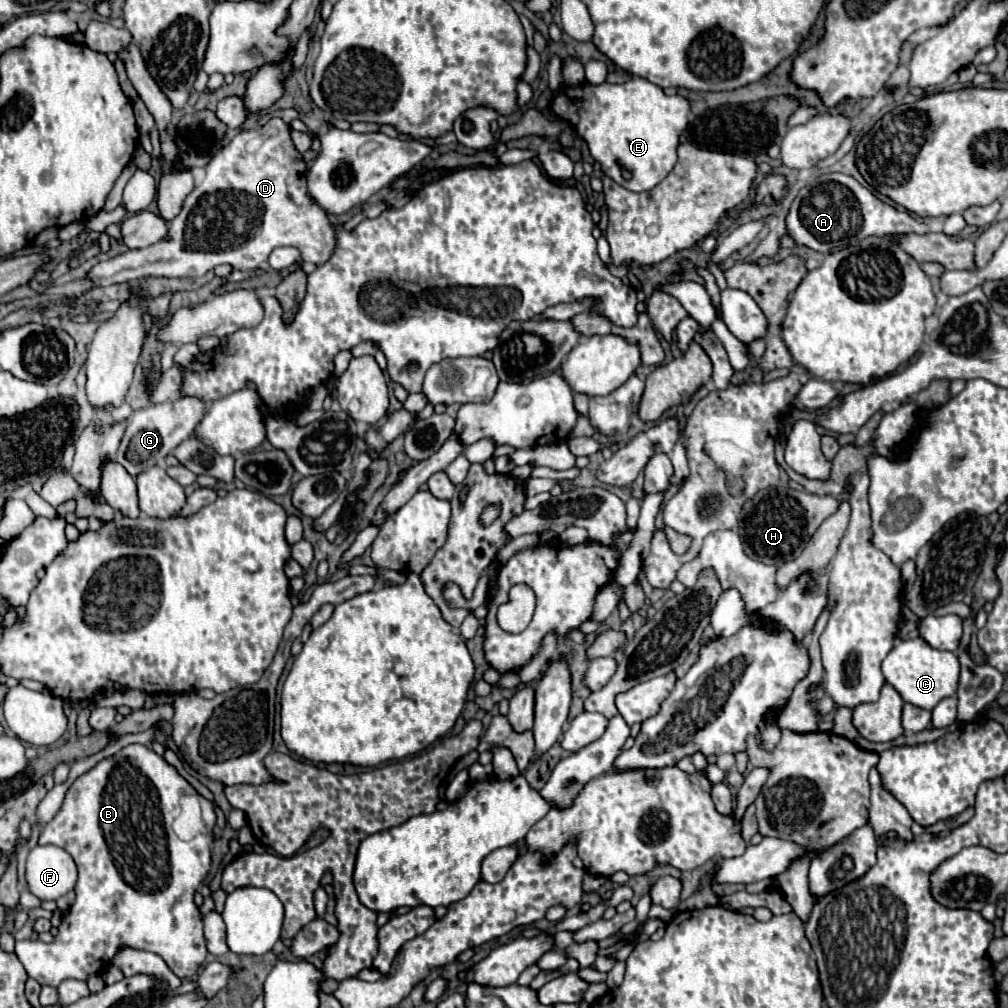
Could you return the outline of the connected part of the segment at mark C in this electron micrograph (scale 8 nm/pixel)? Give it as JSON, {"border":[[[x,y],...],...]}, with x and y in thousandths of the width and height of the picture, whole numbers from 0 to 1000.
{"border":[[[916,633],[906,635],[894,635],[886,641],[886,645],[880,649],[880,653],[874,659],[876,671],[880,679],[884,679],[898,696],[926,704],[936,692],[945,690],[951,677],[951,655],[945,647],[939,645],[928,645],[924,643]]]}

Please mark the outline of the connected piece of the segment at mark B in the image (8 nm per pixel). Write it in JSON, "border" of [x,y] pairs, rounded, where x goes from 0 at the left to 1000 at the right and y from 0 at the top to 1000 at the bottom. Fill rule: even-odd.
{"border":[[[128,738],[108,754],[110,756],[98,756],[68,780],[61,804],[51,815],[45,817],[39,829],[39,837],[55,837],[66,843],[78,863],[74,877],[76,891],[64,905],[53,935],[26,932],[15,936],[15,946],[23,960],[41,978],[59,978],[59,974],[66,970],[86,974],[90,966],[100,966],[100,962],[106,960],[114,946],[122,940],[158,946],[178,970],[189,970],[205,948],[201,911],[191,895],[191,889],[209,861],[213,800],[209,794],[195,788],[195,784],[168,756],[164,756],[162,750],[154,748],[142,738]],[[178,784],[186,784],[188,788],[199,790],[201,794],[201,813],[205,827],[199,833],[182,835],[170,821],[180,804]]]}

